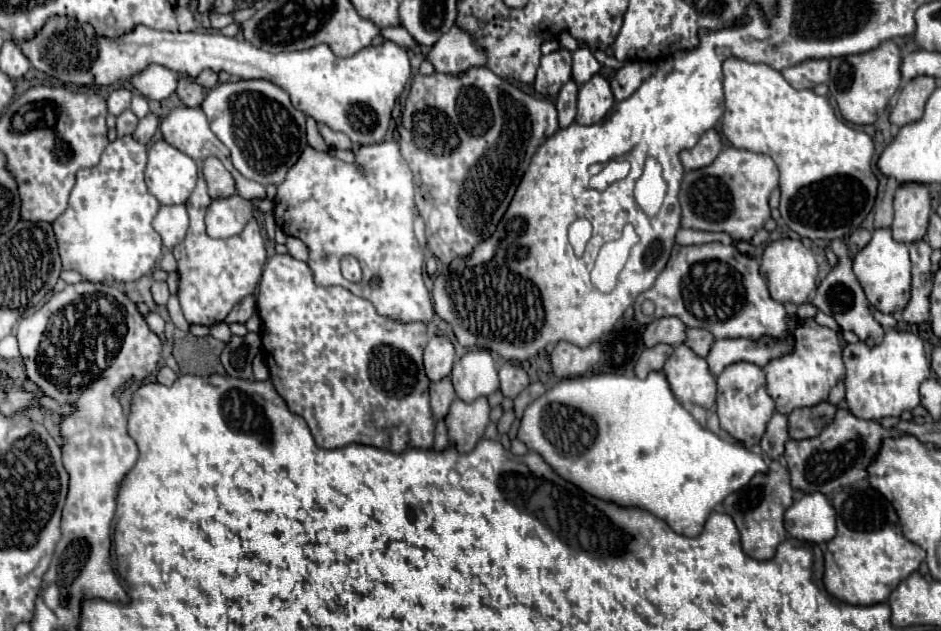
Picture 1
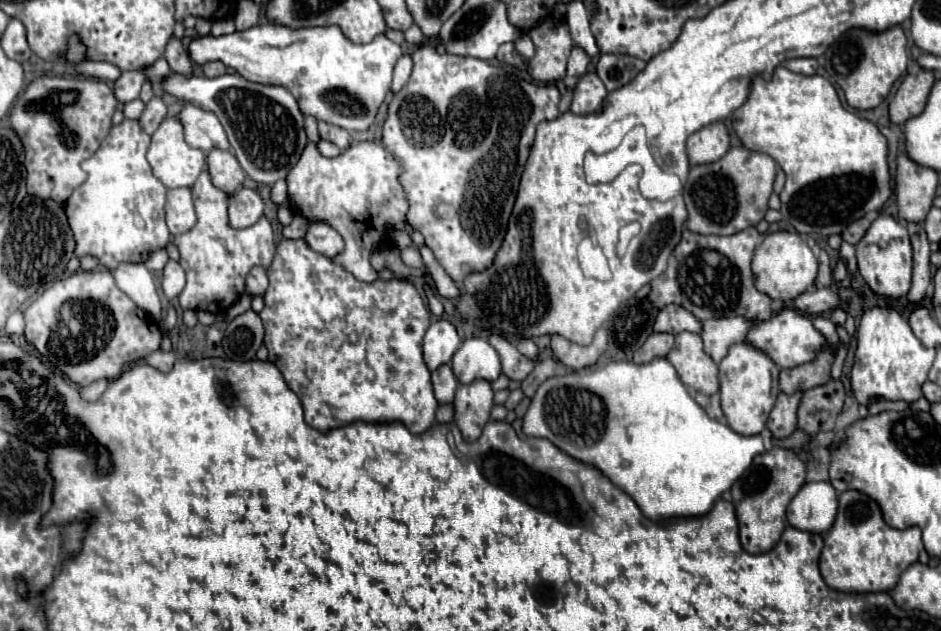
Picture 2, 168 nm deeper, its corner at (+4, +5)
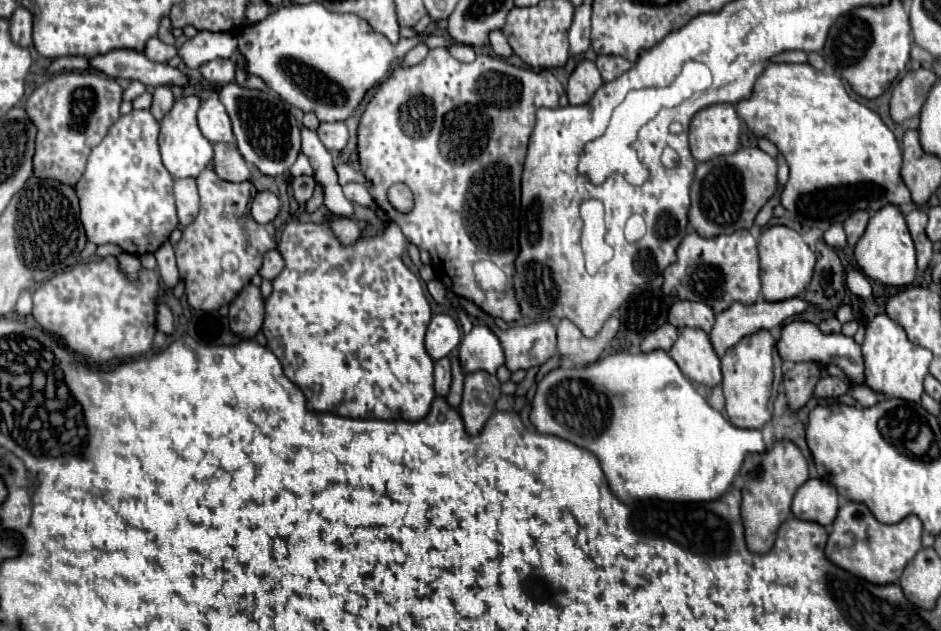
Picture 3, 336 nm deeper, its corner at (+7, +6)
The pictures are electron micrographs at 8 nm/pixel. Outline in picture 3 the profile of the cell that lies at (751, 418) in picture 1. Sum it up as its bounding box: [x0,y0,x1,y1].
[722,330,780,430]

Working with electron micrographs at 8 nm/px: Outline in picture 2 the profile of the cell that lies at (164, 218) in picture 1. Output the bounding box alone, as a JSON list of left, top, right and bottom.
[167,187,195,235]

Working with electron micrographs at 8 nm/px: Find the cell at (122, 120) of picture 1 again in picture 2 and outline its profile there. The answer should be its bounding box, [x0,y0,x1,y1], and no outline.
[123,99,145,119]

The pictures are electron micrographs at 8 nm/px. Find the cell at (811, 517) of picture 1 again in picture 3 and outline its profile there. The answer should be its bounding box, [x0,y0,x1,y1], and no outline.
[792,478,838,526]

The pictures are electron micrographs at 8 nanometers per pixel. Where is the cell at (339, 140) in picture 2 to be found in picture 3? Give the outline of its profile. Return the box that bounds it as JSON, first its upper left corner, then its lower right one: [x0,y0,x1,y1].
[318,122,348,152]

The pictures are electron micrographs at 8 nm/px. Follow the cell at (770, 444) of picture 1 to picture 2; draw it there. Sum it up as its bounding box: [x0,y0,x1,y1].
[767,389,803,437]

